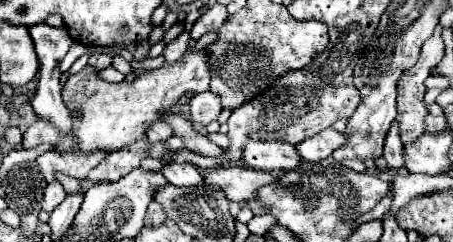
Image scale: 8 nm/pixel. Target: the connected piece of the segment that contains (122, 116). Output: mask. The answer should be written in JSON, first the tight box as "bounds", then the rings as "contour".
{"bounds":[23,48,211,154],"contour":[[[189,48],[177,62],[163,64],[155,70],[147,70],[133,82],[111,84],[99,78],[97,70],[85,66],[81,72],[71,74],[61,90],[63,102],[73,114],[73,134],[63,134],[51,122],[37,118],[23,134],[23,148],[35,148],[39,144],[53,144],[57,154],[93,154],[115,152],[135,140],[143,140],[149,126],[169,112],[181,96],[187,92],[199,94],[209,90],[211,82],[211,52],[207,48]]]}

